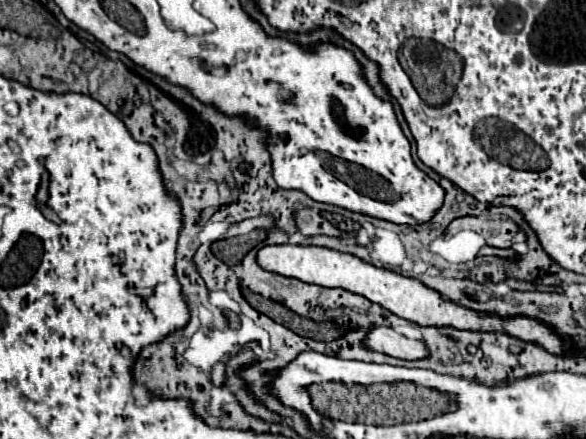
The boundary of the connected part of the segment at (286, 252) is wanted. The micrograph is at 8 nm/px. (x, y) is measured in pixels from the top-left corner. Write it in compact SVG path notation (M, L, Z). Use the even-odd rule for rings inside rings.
M266 245L258 249L258 263L266 271L280 273L284 277L296 277L306 283L316 283L324 287L342 287L352 293L364 295L366 299L380 303L388 311L392 311L398 317L404 317L408 321L414 321L418 325L434 325L434 327L460 327L460 329L472 329L472 331L506 331L512 337L540 343L546 351L552 351L554 355L562 355L568 351L568 343L564 343L562 337L558 337L550 327L544 327L544 323L530 319L530 317L510 317L500 319L496 315L480 315L476 311L468 311L466 307L460 307L456 303L448 303L446 299L440 299L436 291L424 287L418 279L404 277L400 273L374 267L354 255L340 253L326 247L314 247L314 245Z

